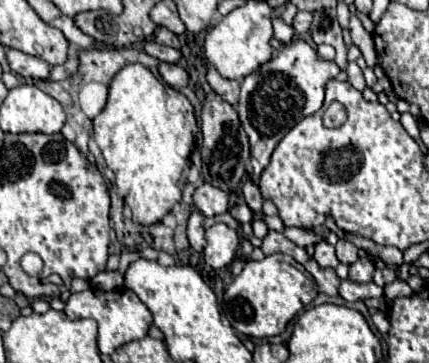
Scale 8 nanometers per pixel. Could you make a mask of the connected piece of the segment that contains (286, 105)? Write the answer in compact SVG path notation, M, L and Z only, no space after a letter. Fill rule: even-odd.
M295 38L291 40L289 44L285 44L269 62L265 62L263 66L259 66L257 72L249 74L243 82L241 82L241 96L239 96L239 106L237 106L237 112L239 112L239 118L241 118L241 124L249 136L249 142L251 142L251 170L255 176L259 176L263 172L263 168L269 164L269 158L271 158L271 152L273 148L277 146L277 142L299 122L303 120L305 116L311 116L315 114L317 110L321 110L323 106L323 100L325 100L325 90L327 90L327 84L339 74L339 68L335 62L331 60L323 60L315 46L307 40L307 38Z

